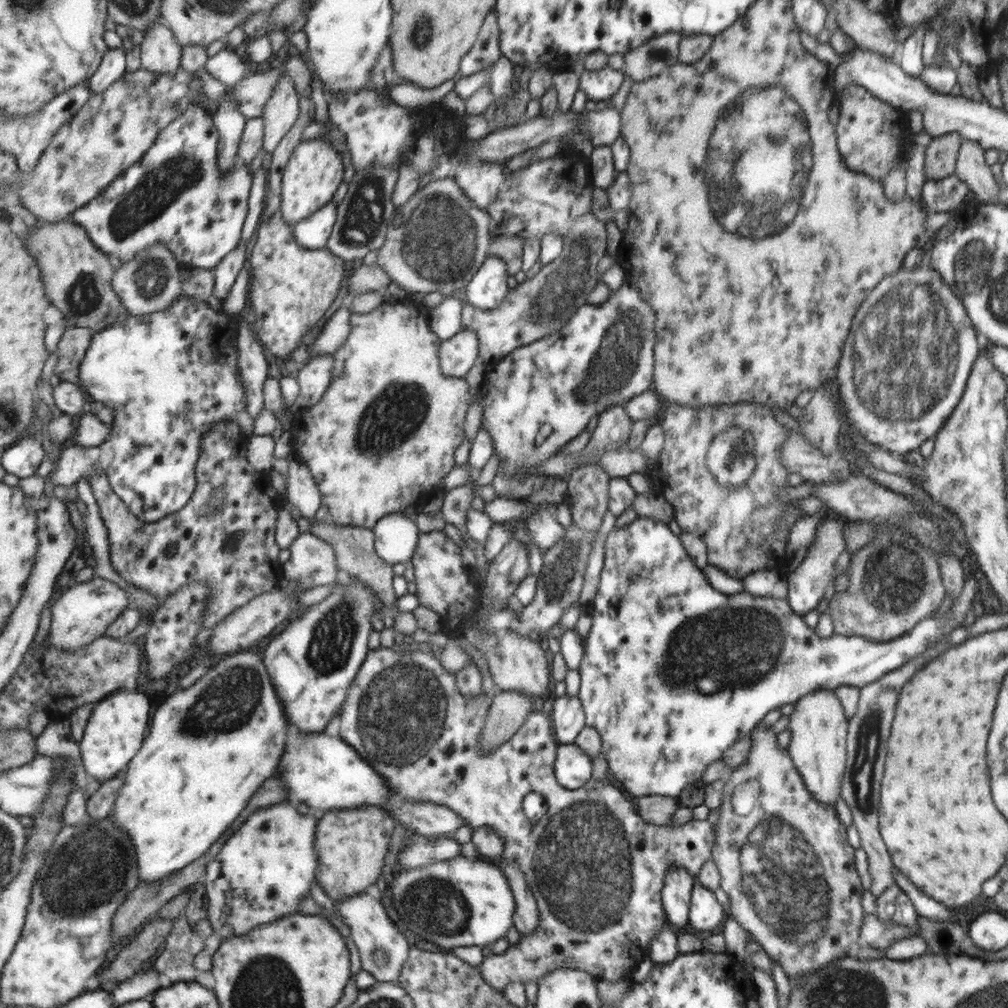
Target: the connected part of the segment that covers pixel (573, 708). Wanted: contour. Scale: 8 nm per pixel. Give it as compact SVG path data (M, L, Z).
M564 694L561 698L553 697L547 706L553 720L553 730L557 733L557 742L571 744L576 734L584 727L584 713L577 696Z

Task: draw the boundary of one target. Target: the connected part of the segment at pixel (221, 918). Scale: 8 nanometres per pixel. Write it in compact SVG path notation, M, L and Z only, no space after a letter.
M283 802L257 809L241 828L229 834L219 855L207 865L204 879L209 897L207 919L213 923L213 933L217 933L221 940L241 936L253 932L259 925L300 912L301 901L311 895L311 884L318 880L320 856L316 842L319 824L320 819L297 812L296 803Z

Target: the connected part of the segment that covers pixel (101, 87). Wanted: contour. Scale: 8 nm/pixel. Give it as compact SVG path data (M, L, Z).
M122 47L108 50L97 72L89 80L93 90L91 99L101 95L127 73L127 54L127 50Z

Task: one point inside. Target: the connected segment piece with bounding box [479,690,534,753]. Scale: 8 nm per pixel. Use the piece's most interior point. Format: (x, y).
(508, 710)

